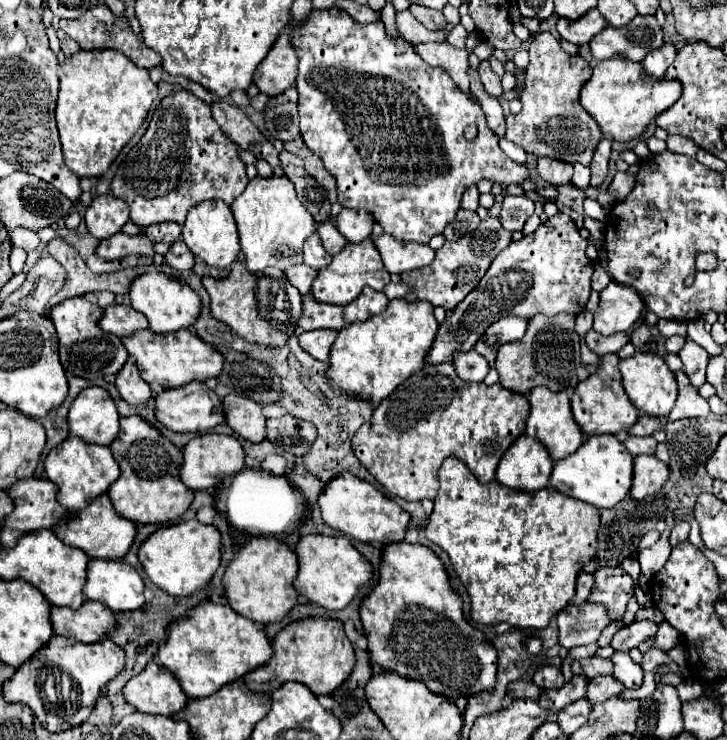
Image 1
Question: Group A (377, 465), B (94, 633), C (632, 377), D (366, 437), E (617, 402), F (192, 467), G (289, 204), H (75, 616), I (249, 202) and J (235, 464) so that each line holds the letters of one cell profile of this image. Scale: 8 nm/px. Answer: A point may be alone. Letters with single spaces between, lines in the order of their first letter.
A D
B H
C
E
F J
G I

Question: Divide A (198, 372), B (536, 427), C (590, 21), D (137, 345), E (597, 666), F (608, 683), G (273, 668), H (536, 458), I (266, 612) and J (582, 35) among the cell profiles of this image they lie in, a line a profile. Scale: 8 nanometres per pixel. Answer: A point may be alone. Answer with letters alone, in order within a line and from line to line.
A D
B
C J
E
F
G
H
I

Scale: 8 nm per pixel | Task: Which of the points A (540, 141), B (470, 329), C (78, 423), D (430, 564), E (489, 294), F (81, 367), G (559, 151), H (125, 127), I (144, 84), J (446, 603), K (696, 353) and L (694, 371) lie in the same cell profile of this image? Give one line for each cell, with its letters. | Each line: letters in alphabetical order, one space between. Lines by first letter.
A G
B E
C
D J
F
H I
K L

